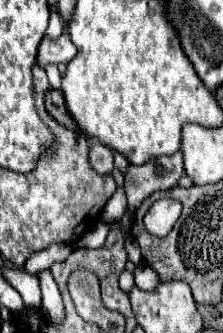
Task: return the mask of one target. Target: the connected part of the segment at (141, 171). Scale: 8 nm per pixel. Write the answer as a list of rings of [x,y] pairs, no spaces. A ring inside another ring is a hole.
[[[182,153],[152,159],[146,165],[130,165],[126,173],[128,209],[138,209],[146,197],[160,189],[172,189],[182,177]]]

